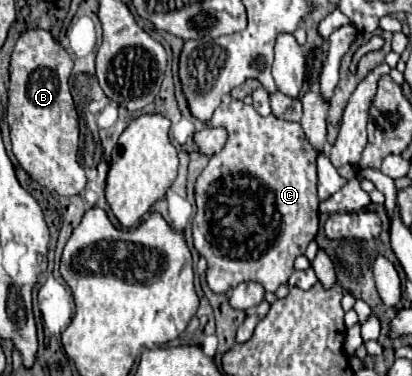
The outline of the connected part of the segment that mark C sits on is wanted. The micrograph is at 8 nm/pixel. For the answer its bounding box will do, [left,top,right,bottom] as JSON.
[192,101,318,293]

